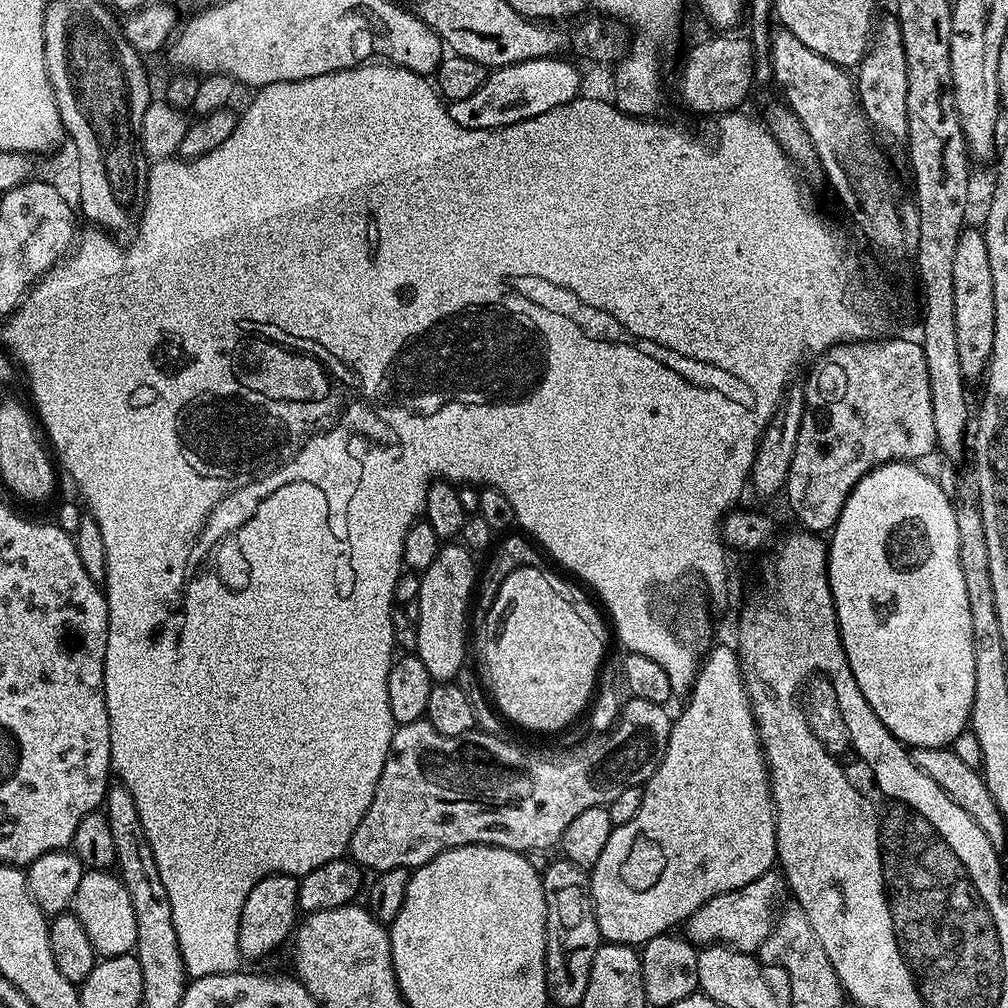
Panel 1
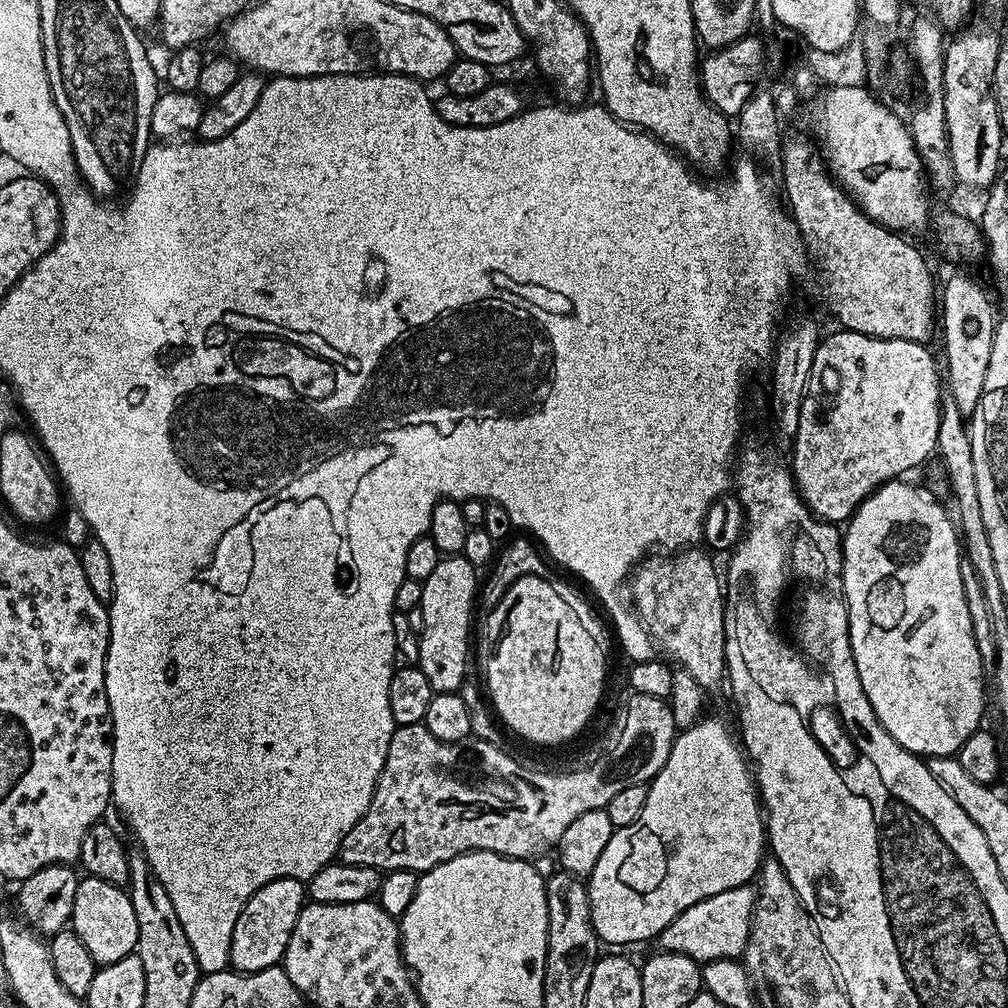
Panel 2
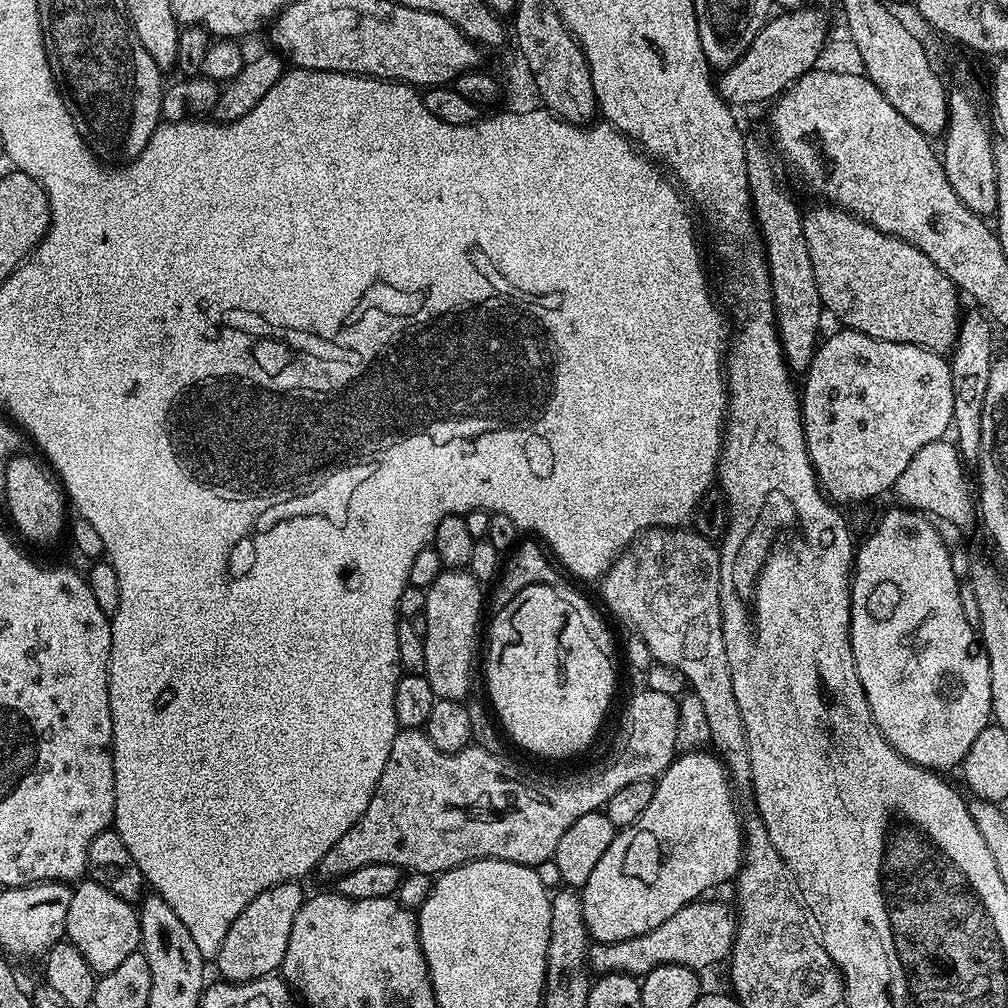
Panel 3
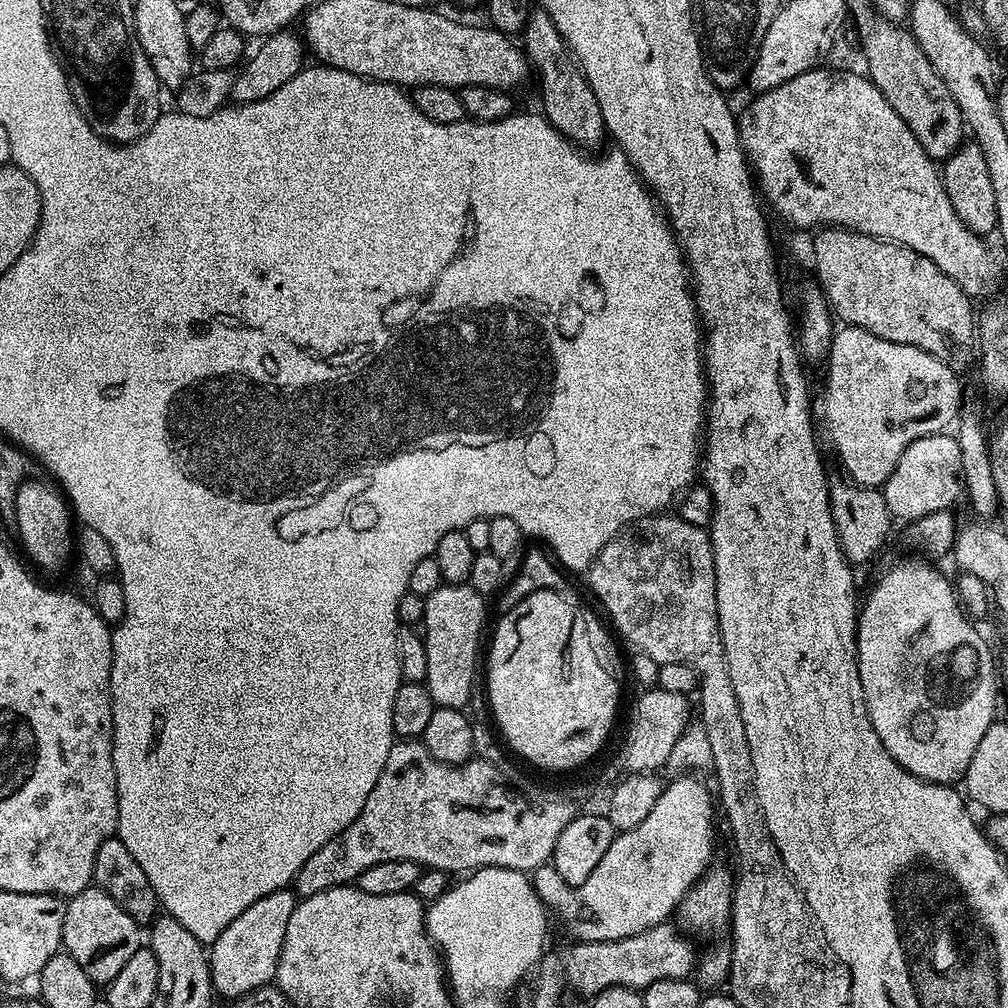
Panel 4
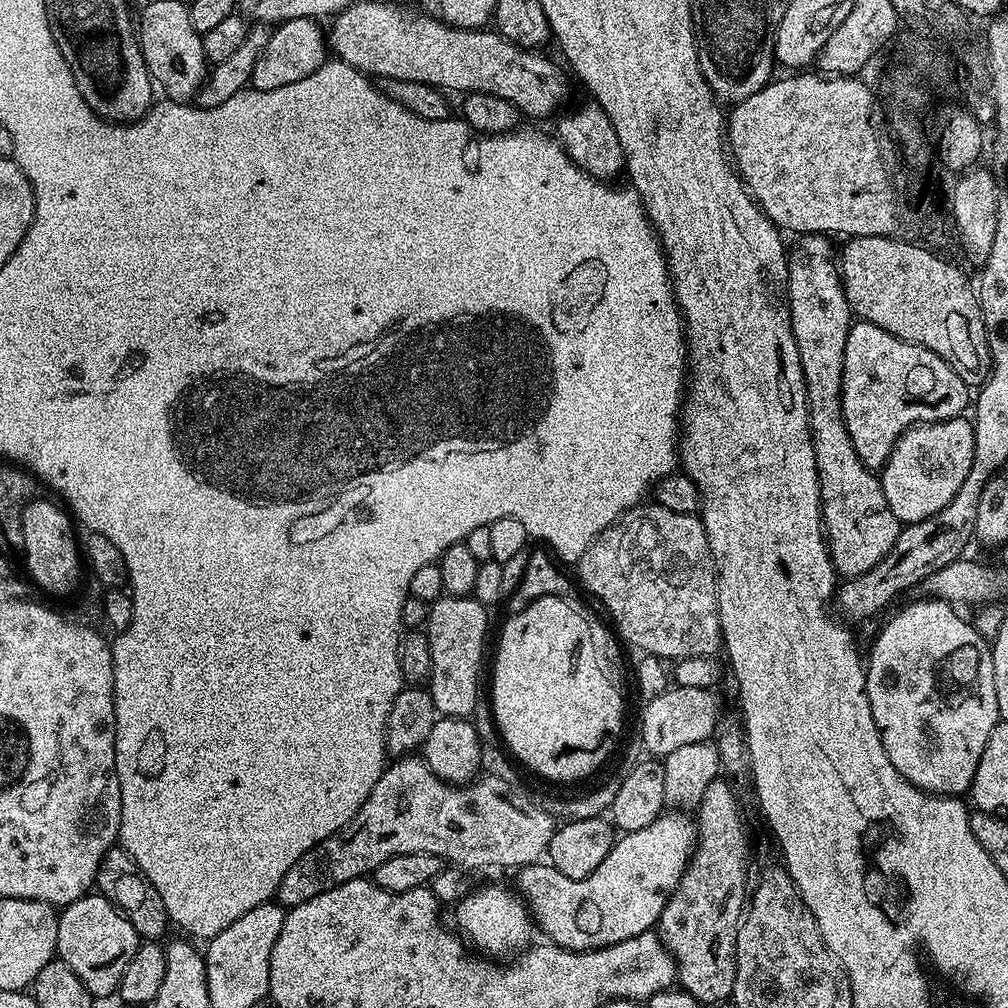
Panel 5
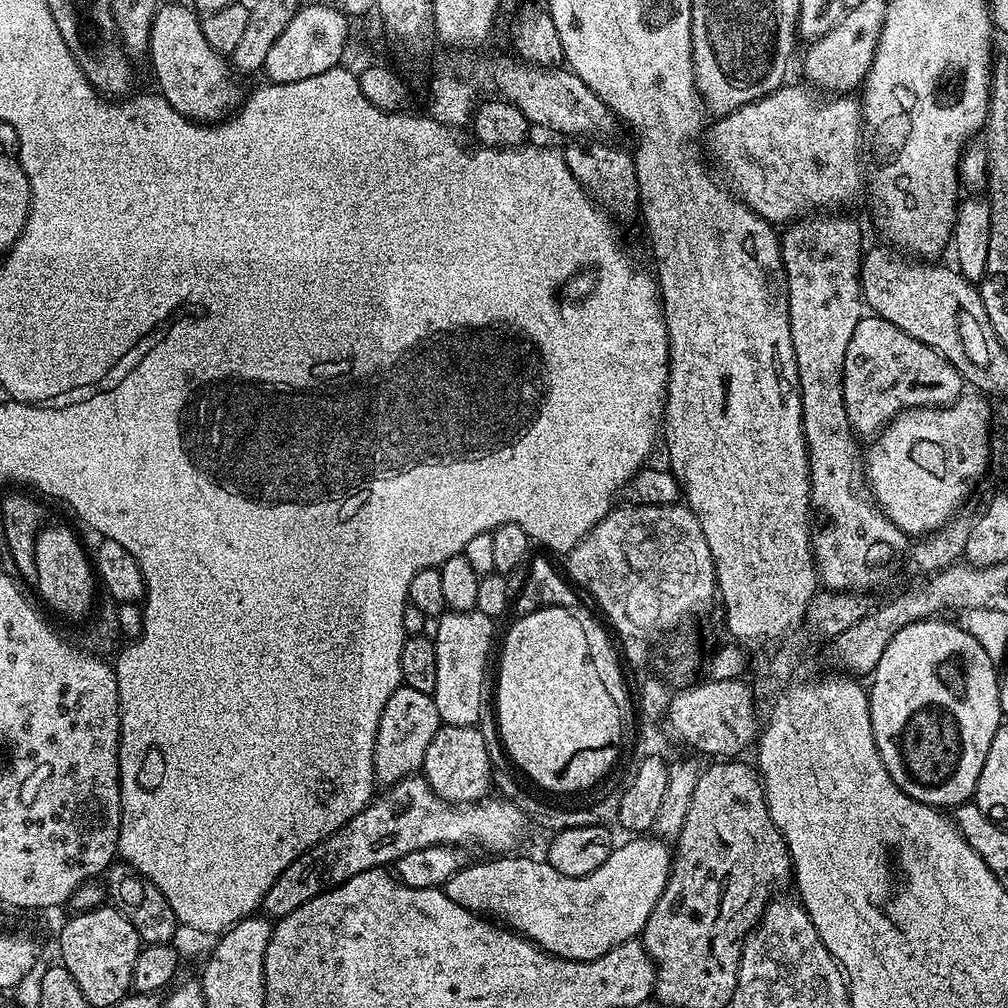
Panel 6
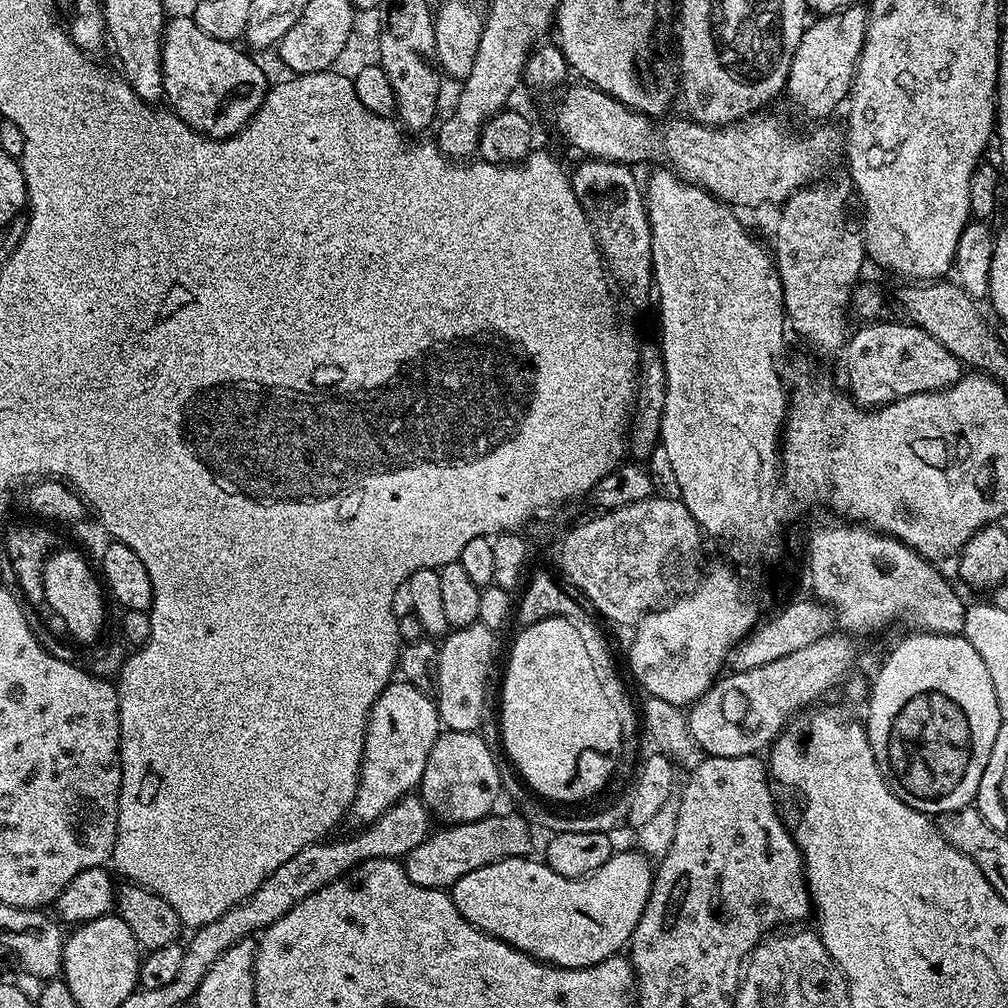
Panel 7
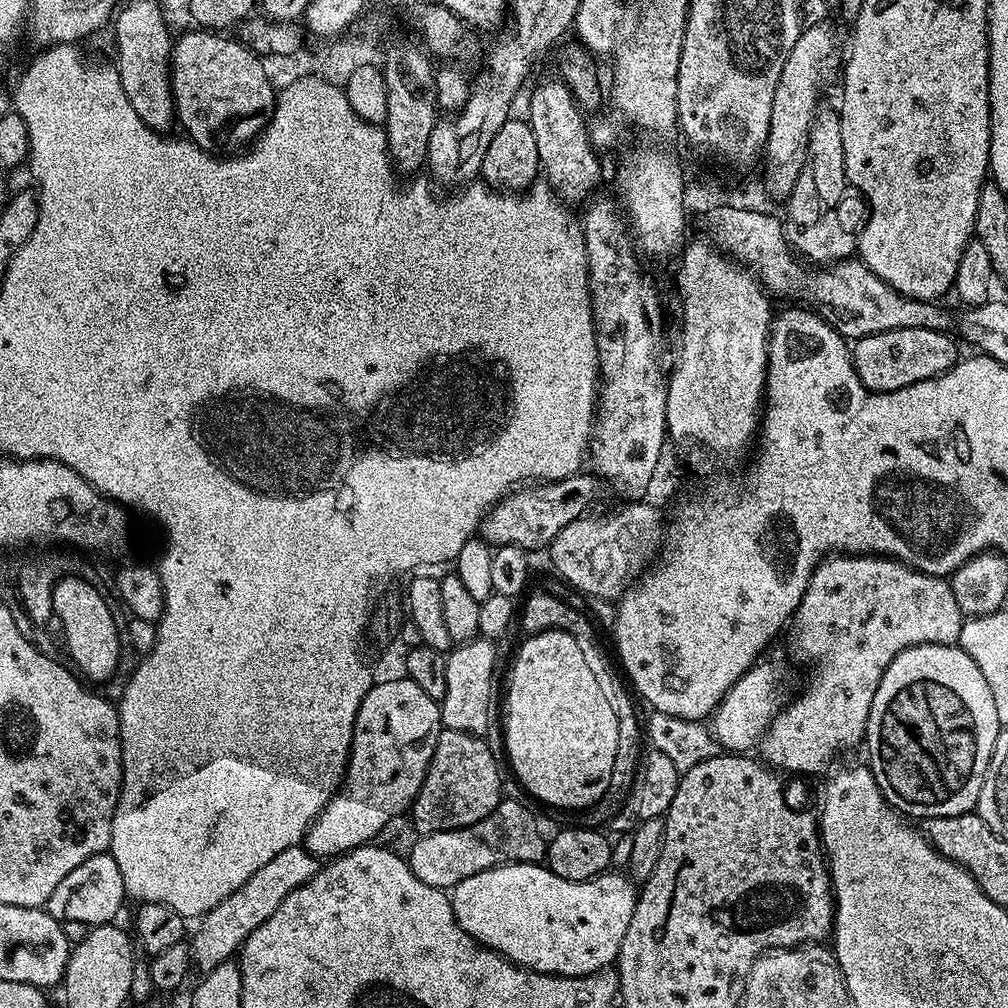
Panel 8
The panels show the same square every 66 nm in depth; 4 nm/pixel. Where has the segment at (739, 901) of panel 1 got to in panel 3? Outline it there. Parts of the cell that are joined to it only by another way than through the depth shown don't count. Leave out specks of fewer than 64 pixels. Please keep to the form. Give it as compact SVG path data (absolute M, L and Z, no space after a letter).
M701 898L693 904L684 904L678 914L666 918L662 926L654 926L646 934L638 934L622 942L609 944L593 943L588 950L588 963L596 974L627 972L628 975L642 978L650 970L663 964L677 964L687 968L705 970L729 959L736 941L736 921L738 912L735 907L723 904L720 900Z

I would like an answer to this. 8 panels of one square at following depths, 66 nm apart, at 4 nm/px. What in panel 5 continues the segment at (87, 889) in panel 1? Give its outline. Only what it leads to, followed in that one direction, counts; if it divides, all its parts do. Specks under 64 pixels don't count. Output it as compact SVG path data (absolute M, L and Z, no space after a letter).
M89 894L78 898L74 902L63 905L58 912L58 942L56 943L56 956L68 963L70 970L82 978L82 986L93 998L108 996L119 989L122 982L122 974L126 966L130 966L130 958L134 958L136 949L140 947L142 941L140 936L130 926L130 922L116 908L116 905L108 899L107 895Z

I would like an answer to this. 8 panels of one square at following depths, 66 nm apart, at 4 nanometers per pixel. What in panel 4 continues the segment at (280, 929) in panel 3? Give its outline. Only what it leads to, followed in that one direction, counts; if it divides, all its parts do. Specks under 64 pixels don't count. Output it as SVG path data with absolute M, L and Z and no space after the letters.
M281 890L258 898L254 906L242 910L222 934L212 941L208 952L208 965L212 975L212 986L217 997L236 1000L259 988L269 987L276 979L278 958L282 954L282 942L286 938L286 926L290 914L294 914L298 897L295 891Z

